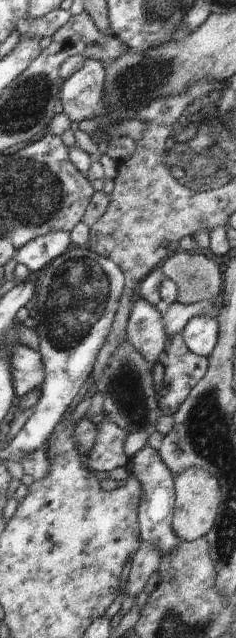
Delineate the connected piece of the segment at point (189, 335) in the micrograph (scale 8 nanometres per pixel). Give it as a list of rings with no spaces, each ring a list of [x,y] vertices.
[[[194,316],[180,334],[192,354],[208,358],[218,342],[218,320],[210,316]]]

